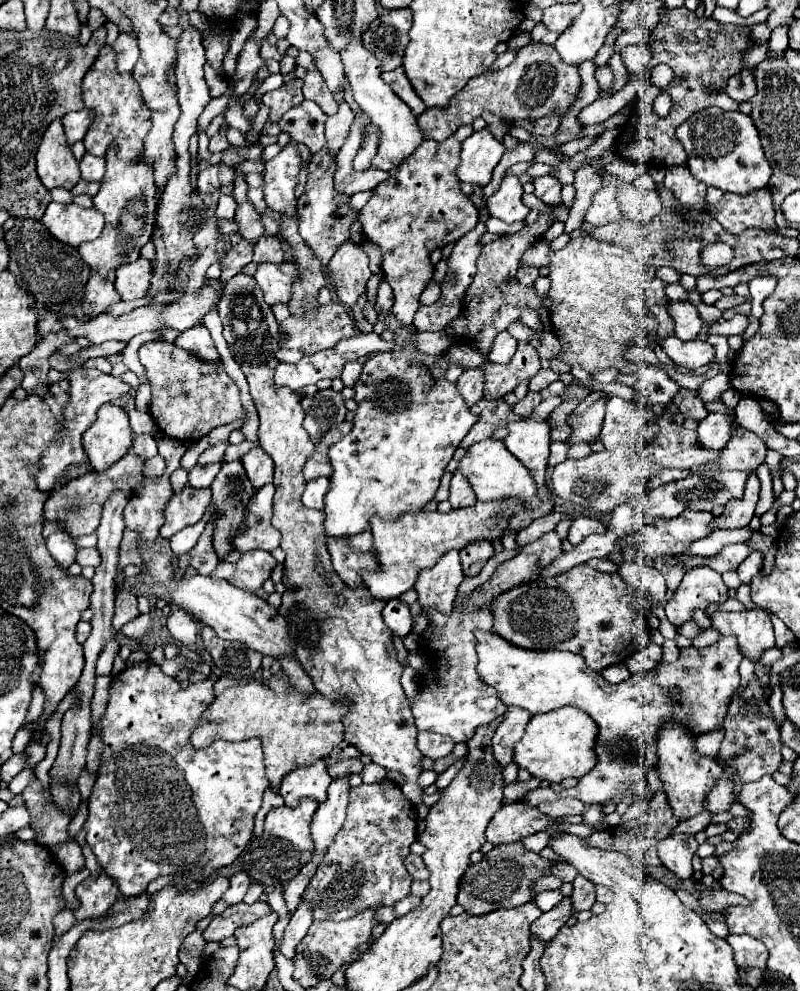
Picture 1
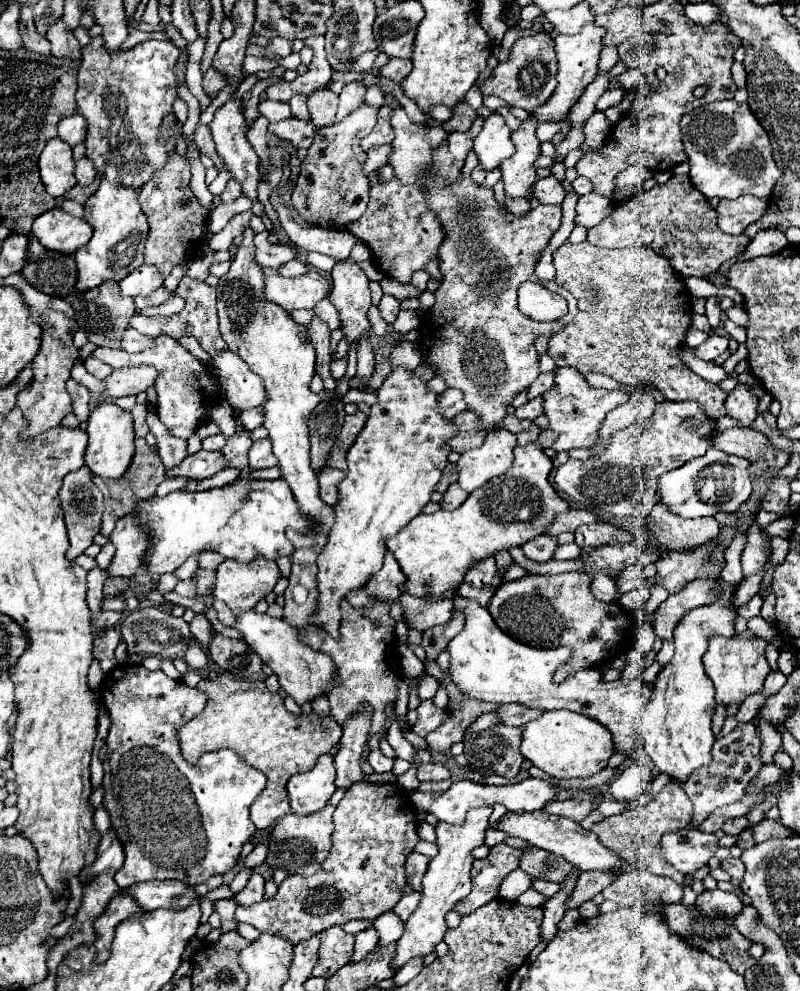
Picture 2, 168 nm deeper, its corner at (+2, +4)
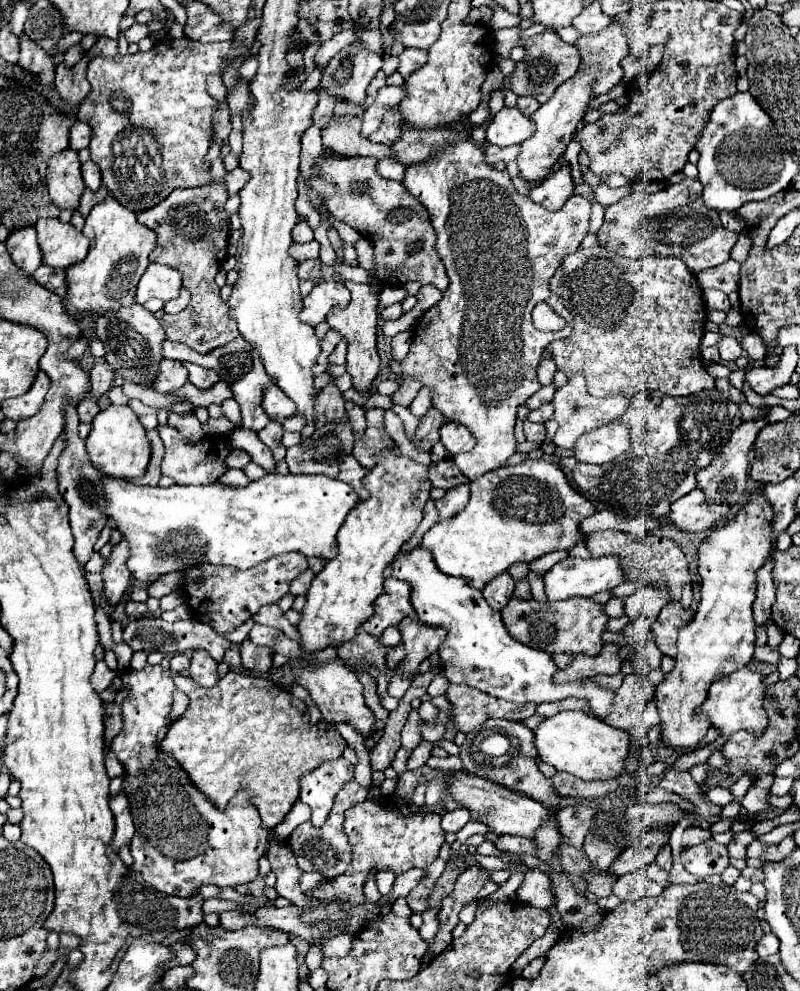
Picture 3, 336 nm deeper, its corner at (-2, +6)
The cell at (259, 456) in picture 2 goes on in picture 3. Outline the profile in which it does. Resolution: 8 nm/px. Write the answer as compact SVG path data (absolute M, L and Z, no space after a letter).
M269 421L269 425L259 433L259 439L273 451L275 461L281 461L285 457L285 451L287 451L281 443L281 437L283 437L283 427L277 421Z

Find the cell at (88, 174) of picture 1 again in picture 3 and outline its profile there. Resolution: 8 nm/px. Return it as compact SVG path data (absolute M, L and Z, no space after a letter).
M87 161L87 163L83 163L83 167L81 167L81 173L83 173L85 187L89 187L91 191L97 191L97 189L101 187L101 173L99 173L99 167L97 167L93 161Z

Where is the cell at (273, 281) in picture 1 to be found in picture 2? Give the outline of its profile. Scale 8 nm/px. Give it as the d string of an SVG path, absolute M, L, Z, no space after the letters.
M311 269L299 277L265 277L265 297L285 311L291 309L313 309L315 303L329 293L329 279L319 271Z

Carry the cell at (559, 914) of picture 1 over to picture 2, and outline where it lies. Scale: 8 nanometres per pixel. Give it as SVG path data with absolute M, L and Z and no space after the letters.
M579 873L577 885L571 891L569 899L565 901L565 909L577 909L581 903L593 899L597 893L601 893L603 887L607 887L615 877L609 877L607 873Z

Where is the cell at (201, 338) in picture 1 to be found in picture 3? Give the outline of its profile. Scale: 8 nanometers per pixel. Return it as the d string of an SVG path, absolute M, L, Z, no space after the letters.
M277 385L267 387L265 399L263 399L263 407L265 407L265 413L269 417L279 417L279 419L293 417L295 409L297 409L297 407L293 407L293 401Z

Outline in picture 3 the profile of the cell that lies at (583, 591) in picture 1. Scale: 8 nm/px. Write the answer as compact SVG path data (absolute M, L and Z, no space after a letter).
M513 597L501 611L501 617L509 635L533 649L541 649L545 653L581 653L589 657L601 651L601 633L607 631L605 625L609 621L603 613L603 605L585 597L573 597L557 603L549 601L545 605L535 599L521 601Z

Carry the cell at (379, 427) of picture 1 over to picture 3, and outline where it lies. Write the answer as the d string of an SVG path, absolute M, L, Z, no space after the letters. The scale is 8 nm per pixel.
M383 451L379 463L363 479L369 499L361 501L341 525L337 533L339 555L327 561L325 569L313 579L301 621L297 623L299 643L307 653L353 639L357 627L373 617L373 603L383 591L383 571L423 519L423 507L431 491L427 473L429 467L403 455L395 457L393 451Z

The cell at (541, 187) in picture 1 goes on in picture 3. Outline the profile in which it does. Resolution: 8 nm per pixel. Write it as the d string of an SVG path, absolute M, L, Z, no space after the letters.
M561 167L561 171L551 173L547 179L543 179L539 185L535 185L529 193L529 197L545 207L547 211L557 211L565 205L565 201L573 195L573 179L571 179L571 169Z

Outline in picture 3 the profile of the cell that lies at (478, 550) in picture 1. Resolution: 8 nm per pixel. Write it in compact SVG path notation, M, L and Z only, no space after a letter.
M505 573L497 577L493 583L489 583L489 587L483 589L483 597L487 599L493 611L501 611L513 597L513 589L515 589L515 581L509 573Z

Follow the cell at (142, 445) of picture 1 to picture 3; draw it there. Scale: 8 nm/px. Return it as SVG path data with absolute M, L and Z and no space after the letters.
M137 399L129 401L129 407L137 413L137 417L139 417L139 421L143 423L145 429L155 429L155 427L157 427L157 409L147 407L147 405L143 405L143 403L137 401Z

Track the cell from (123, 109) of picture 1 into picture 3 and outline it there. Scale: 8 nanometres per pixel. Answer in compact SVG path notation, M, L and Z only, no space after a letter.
M167 39L167 41L159 41L153 45L151 51L143 53L143 51L137 51L135 55L125 55L125 57L93 57L89 67L87 67L87 81L91 83L91 93L87 95L85 103L81 103L79 111L77 111L77 119L79 121L85 121L91 129L93 129L93 135L91 135L91 145L89 145L89 151L91 151L91 161L99 165L101 169L101 177L103 177L103 185L109 189L109 193L121 203L125 205L127 209L135 211L135 213L141 213L145 209L151 209L155 207L157 203L161 203L173 189L179 189L179 187L201 187L201 185L209 185L211 183L211 167L205 163L205 155L209 151L209 145L215 137L215 131L213 131L213 125L211 125L211 119L213 119L213 113L217 109L217 101L207 93L207 75L211 73L219 73L223 75L225 71L225 61L229 63L233 57L241 55L243 59L255 55L260 49L261 44L259 41L255 41L249 47L241 45L241 43L231 43L231 41L223 41L223 43L201 43L201 41L193 41L193 39Z

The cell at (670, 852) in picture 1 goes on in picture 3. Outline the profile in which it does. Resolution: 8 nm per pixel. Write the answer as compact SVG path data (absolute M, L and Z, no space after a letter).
M709 839L701 845L683 849L681 863L691 875L703 879L709 875L721 875L729 867L729 853L725 845Z

